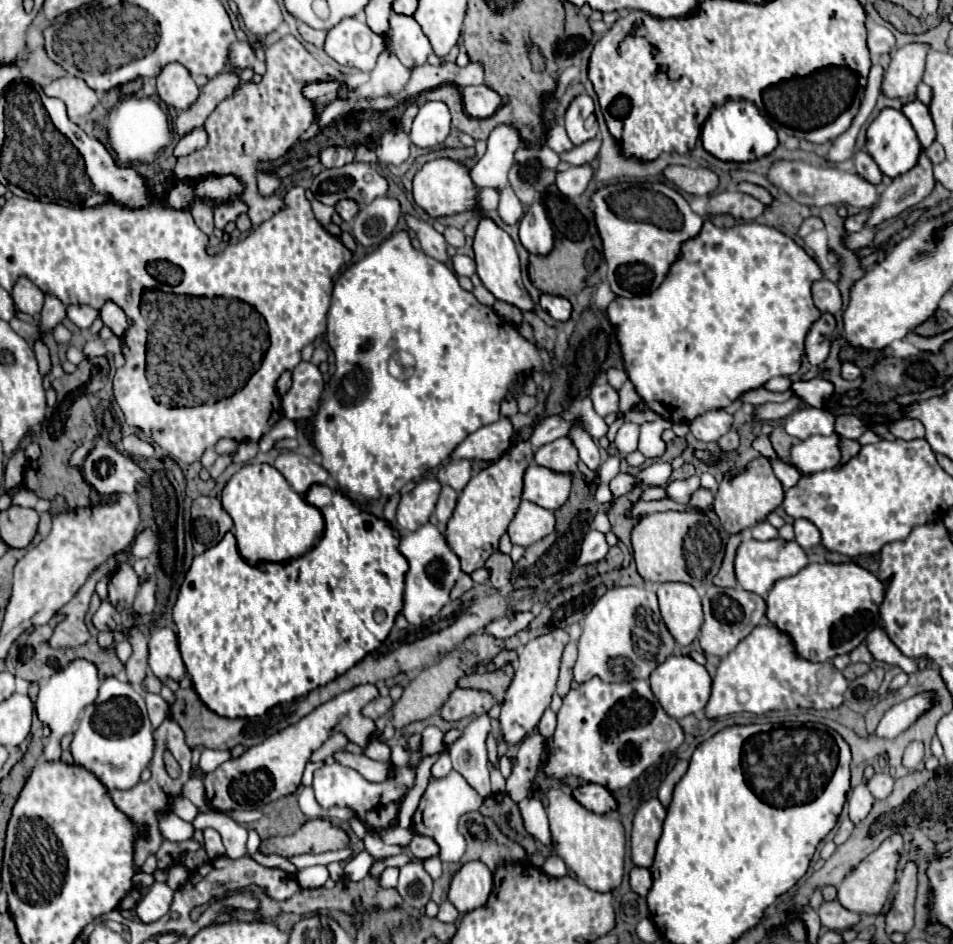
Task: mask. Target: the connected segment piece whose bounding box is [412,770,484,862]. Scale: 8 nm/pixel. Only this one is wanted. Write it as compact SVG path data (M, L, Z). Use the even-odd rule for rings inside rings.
M452 770L446 778L440 780L430 780L426 794L420 800L418 810L412 816L412 828L422 834L422 836L430 836L436 840L436 844L440 846L440 860L442 862L458 862L466 850L466 840L460 836L460 832L456 832L458 820L462 814L470 812L470 810L478 810L482 806L484 798L466 782L466 778Z

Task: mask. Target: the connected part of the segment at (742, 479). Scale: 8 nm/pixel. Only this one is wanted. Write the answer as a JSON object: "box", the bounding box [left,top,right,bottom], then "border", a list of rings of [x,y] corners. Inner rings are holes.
{"box":[712,456,784,534],"border":[[[758,456],[758,458],[750,460],[742,472],[738,472],[734,476],[726,476],[720,482],[712,508],[718,514],[726,532],[736,534],[736,532],[752,528],[754,524],[764,520],[776,506],[782,504],[782,500],[784,500],[784,488],[780,484],[780,480],[774,476],[770,460],[766,456]]]}

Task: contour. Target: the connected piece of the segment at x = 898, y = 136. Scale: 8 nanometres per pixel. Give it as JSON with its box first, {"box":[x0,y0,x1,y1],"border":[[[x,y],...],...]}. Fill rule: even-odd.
{"box":[866,108,922,178],"border":[[[884,108],[868,126],[866,152],[876,160],[880,170],[890,178],[896,178],[896,176],[908,172],[910,168],[914,168],[914,164],[918,162],[920,150],[922,150],[922,146],[918,142],[918,136],[916,136],[910,120],[900,110]]]}

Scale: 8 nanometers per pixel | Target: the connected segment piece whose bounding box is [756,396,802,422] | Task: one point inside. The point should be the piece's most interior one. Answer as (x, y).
(771, 411)

